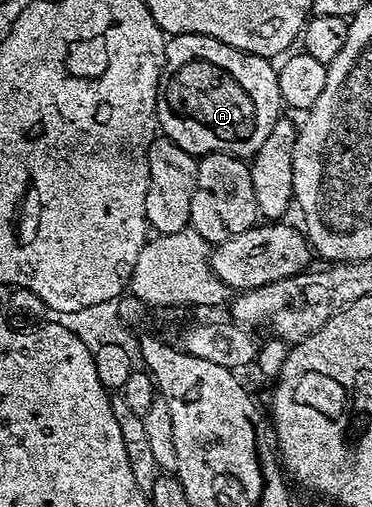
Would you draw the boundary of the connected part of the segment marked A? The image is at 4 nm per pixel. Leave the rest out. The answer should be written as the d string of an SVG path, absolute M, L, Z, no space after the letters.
M200 34L171 36L166 42L162 77L158 83L158 122L161 135L188 155L201 158L213 152L253 158L264 146L272 126L280 118L284 101L278 85L278 69L267 57L248 54Z

